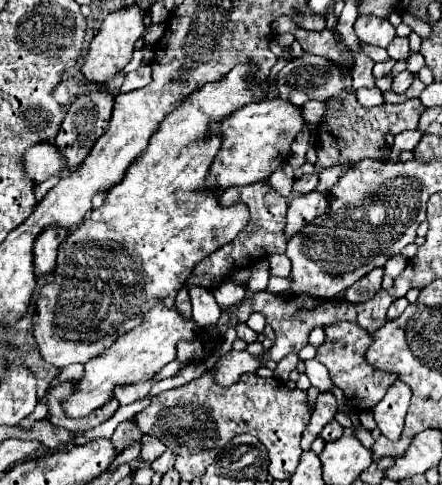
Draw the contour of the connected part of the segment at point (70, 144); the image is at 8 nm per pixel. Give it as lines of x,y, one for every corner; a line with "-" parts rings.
93,89
93,93
89,93
89,95
79,95
73,101
73,105
69,107
69,111
61,123
61,129
55,137
55,145
61,149
61,155
65,157
69,171
75,171
83,163
83,159
89,155
95,141
107,131
111,111
113,111
113,97
99,89

